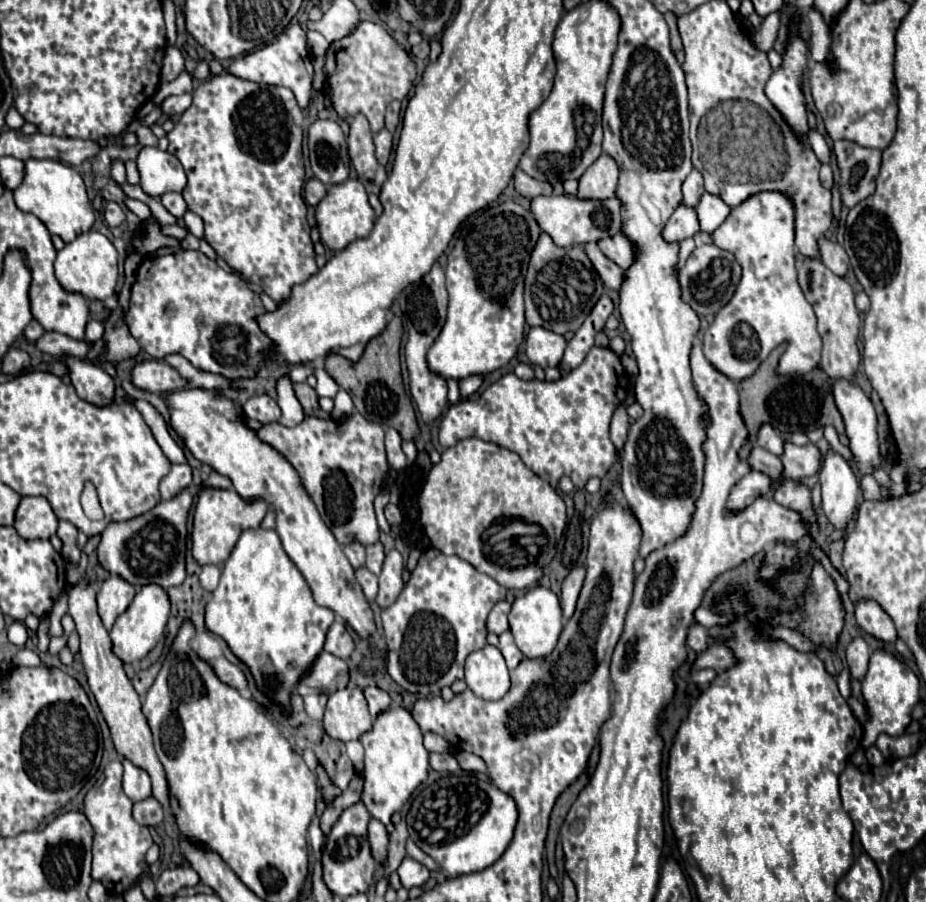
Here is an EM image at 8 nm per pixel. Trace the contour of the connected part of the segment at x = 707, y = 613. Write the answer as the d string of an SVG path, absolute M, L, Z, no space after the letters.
M701 606L694 612L694 618L697 623L703 625L707 629L713 627L713 625L727 625L727 623L731 622L729 617L717 615L712 609Z

